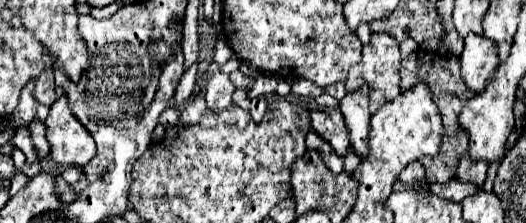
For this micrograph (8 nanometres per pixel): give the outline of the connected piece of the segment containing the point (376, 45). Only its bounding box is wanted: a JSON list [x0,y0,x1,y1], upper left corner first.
[346,34,400,112]

